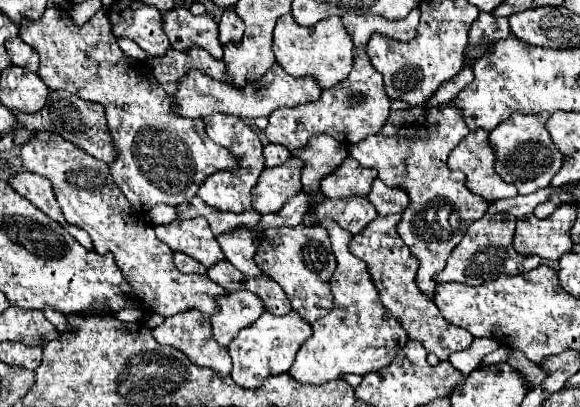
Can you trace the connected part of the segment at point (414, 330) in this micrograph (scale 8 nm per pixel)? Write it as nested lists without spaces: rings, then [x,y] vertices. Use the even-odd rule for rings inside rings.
[[[398,213],[390,215],[390,217],[376,217],[366,229],[362,229],[362,233],[356,233],[352,237],[350,253],[356,255],[358,259],[366,261],[368,271],[370,271],[372,279],[376,281],[374,285],[380,293],[384,307],[390,309],[390,313],[394,317],[398,317],[398,321],[406,329],[408,337],[422,341],[422,345],[426,347],[428,353],[434,353],[440,361],[444,361],[444,359],[448,359],[448,355],[452,351],[470,347],[474,341],[474,335],[466,329],[458,329],[458,327],[450,325],[442,317],[442,313],[438,313],[438,307],[434,305],[434,301],[418,289],[418,285],[416,285],[418,259],[410,253],[410,249],[406,247],[406,243],[400,239],[400,235],[396,231],[400,217],[402,215],[398,215]]]

